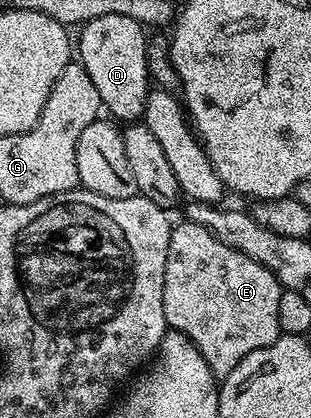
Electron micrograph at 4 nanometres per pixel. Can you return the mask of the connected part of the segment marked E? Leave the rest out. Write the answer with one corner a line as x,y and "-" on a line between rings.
191,222
177,223
170,234
162,310
173,332
186,334
206,358
213,376
223,378
254,350
270,346
282,334
278,322
281,286
276,275
246,254
226,246
210,230

